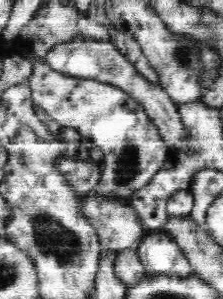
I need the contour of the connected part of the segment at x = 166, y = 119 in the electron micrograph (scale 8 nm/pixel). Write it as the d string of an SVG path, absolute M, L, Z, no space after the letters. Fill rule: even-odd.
M74 38L68 42L55 45L50 51L47 51L44 58L52 69L64 75L81 77L82 79L95 79L100 83L107 83L123 89L143 105L144 111L160 131L161 139L169 148L171 157L181 154L191 155L186 130L177 108L178 105L170 99L161 84L152 83L145 76L142 76L135 65L130 63L110 40Z

